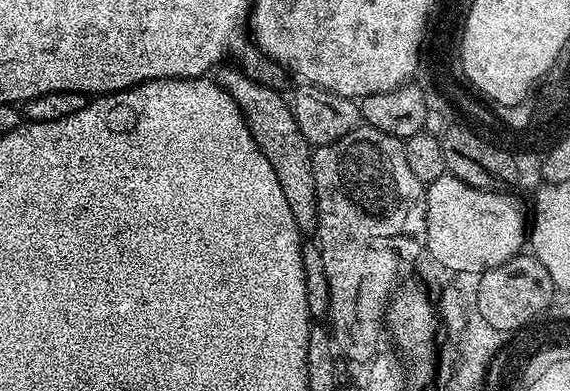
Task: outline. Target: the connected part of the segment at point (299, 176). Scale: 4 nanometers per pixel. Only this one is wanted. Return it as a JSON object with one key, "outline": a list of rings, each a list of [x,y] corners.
{"outline":[[[239,66],[219,68],[216,73],[216,80],[222,89],[229,92],[233,97],[233,101],[240,106],[242,114],[245,116],[246,126],[249,128],[249,133],[253,137],[258,149],[263,151],[268,163],[272,166],[272,171],[276,172],[276,179],[280,182],[280,187],[283,188],[284,199],[288,202],[288,207],[291,208],[292,217],[296,219],[296,225],[304,235],[311,234],[317,223],[317,197],[316,187],[314,183],[312,152],[311,144],[306,140],[298,123],[292,113],[292,108],[289,102],[274,89],[273,86],[253,78]]]}

